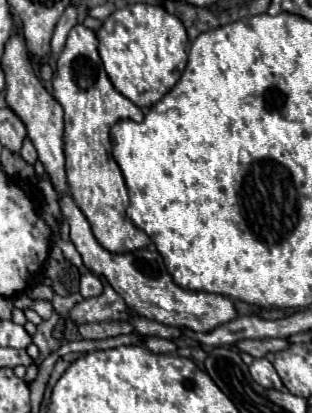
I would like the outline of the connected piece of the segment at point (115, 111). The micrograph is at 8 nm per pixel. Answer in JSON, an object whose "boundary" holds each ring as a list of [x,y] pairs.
{"boundary":[[[76,24],[70,30],[66,46],[58,58],[58,72],[52,80],[52,86],[54,86],[54,98],[64,108],[64,154],[66,154],[68,186],[70,186],[72,198],[76,200],[76,204],[80,206],[84,216],[88,218],[96,240],[110,252],[132,252],[132,250],[147,247],[151,242],[150,237],[140,228],[136,228],[126,217],[125,210],[129,206],[129,196],[126,192],[124,176],[120,172],[120,166],[116,164],[116,160],[110,154],[110,128],[118,120],[126,120],[126,118],[134,120],[134,122],[142,122],[144,114],[138,106],[134,106],[128,98],[124,98],[112,86],[112,82],[102,66],[102,60],[98,56],[98,36],[94,30],[86,28],[84,24]]]}

